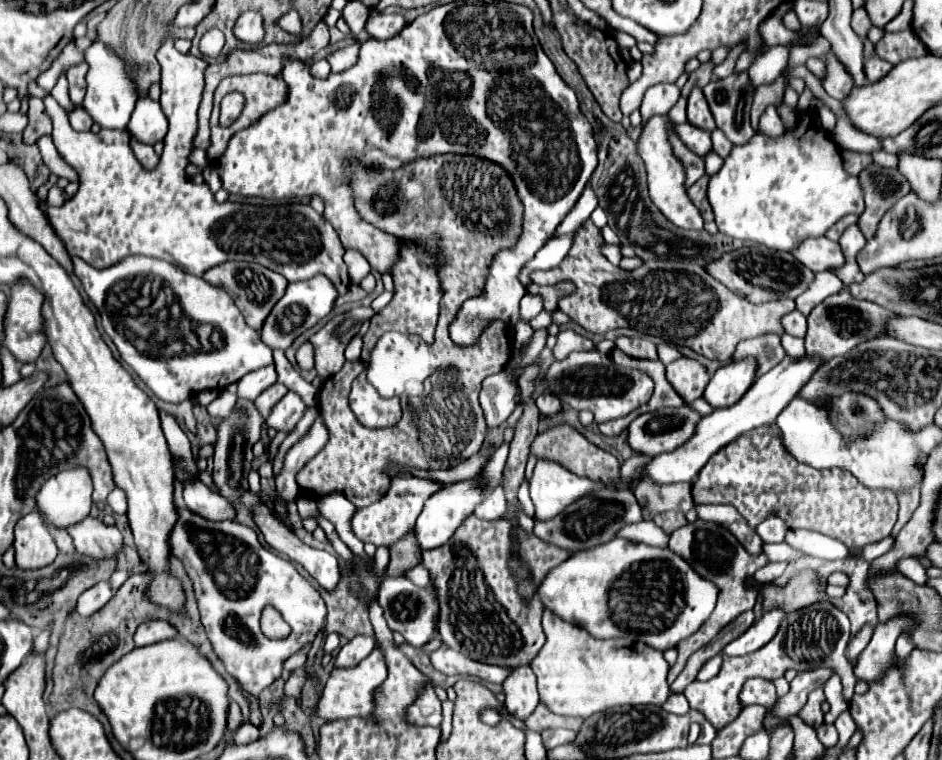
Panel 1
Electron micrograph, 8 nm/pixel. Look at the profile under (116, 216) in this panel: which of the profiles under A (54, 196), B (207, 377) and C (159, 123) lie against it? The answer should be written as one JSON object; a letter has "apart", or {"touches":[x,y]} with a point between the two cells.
{"A":{"touches":[60,205]},"B":{"touches":[138,256]},"C":{"touches":[166,118]}}

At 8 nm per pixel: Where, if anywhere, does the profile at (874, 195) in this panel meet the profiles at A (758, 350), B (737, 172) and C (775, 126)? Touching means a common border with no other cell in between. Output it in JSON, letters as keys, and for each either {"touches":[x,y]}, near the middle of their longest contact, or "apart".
{"A":"apart","B":{"touches":[863,195]},"C":"apart"}

